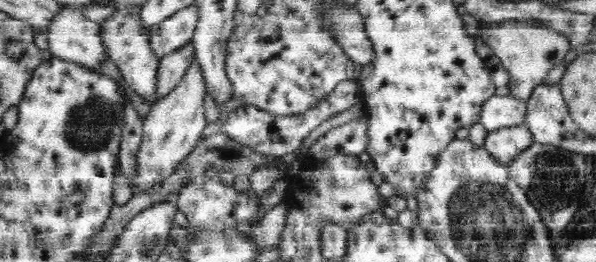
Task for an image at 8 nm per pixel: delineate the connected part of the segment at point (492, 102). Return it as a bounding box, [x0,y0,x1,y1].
[478,95,527,132]

